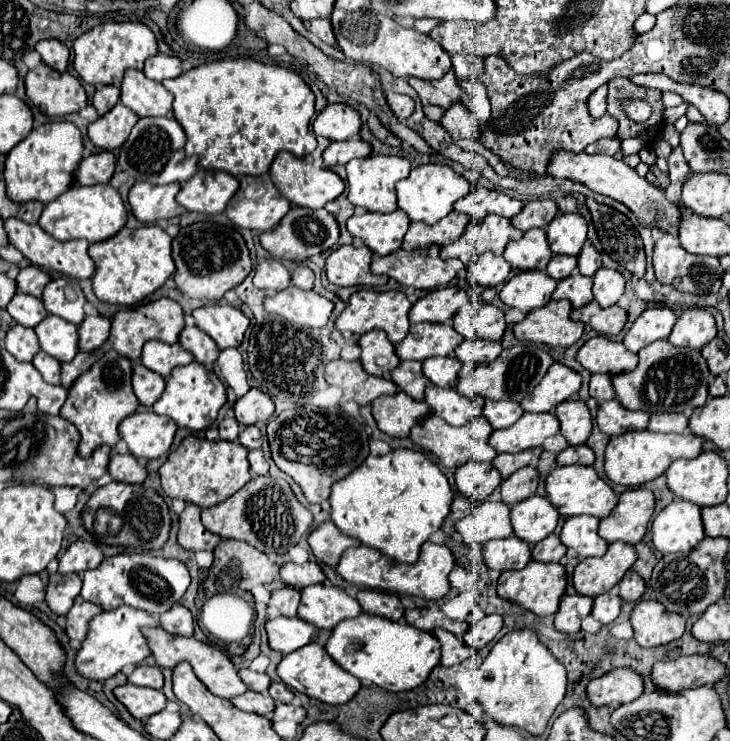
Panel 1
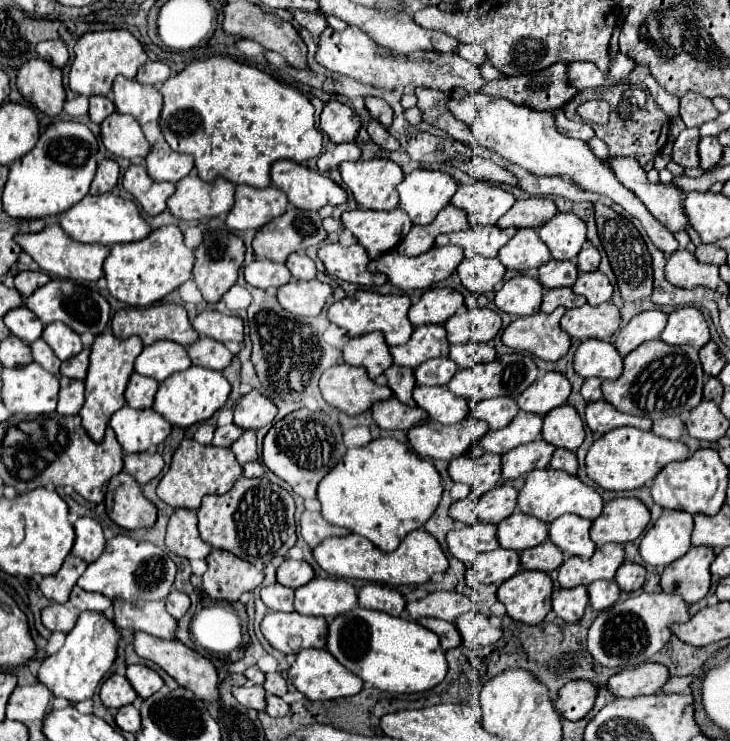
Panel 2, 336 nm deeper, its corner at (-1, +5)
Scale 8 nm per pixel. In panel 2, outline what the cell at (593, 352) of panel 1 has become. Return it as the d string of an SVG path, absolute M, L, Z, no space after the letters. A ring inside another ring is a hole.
M590 337L578 345L574 369L584 379L616 379L622 373L622 357L612 343Z

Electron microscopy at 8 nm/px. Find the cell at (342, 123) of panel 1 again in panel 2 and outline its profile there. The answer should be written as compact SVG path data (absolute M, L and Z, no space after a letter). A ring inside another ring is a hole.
M328 101L320 113L320 129L334 143L354 141L360 129L360 117L340 101Z

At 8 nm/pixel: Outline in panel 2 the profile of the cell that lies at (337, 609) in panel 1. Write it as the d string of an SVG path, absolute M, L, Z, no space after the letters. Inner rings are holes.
M314 577L310 583L296 589L294 609L302 615L320 615L326 619L334 619L346 611L352 611L358 605L356 589L346 579L318 579Z

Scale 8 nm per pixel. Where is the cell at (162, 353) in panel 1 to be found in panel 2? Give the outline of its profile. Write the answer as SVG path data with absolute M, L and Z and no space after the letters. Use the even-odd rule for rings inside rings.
M168 339L154 341L152 345L144 347L142 355L136 359L136 373L148 375L152 379L164 381L176 371L188 369L192 363L188 359L186 349L180 343L172 343Z

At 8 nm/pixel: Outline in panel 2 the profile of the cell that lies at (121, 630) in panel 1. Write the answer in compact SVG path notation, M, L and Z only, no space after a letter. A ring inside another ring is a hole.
M84 611L78 617L76 627L66 635L66 643L62 649L48 659L38 669L38 681L44 683L54 697L64 697L70 703L78 703L84 699L90 699L102 681L102 677L108 673L112 663L118 657L118 647L120 647L120 631L114 621L106 619L104 613L98 611Z

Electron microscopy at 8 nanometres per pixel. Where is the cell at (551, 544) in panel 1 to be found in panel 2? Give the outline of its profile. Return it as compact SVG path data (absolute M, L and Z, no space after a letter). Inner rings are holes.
M550 539L532 549L524 549L520 555L522 569L536 569L536 571L546 571L546 573L558 569L562 561L564 561L562 551L554 543L550 543Z

